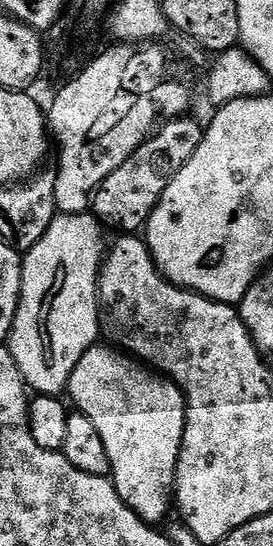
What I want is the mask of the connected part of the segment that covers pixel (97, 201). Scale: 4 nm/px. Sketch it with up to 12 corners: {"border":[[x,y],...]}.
{"border":[[164,121],[94,190],[115,232],[142,231],[204,127]]}

